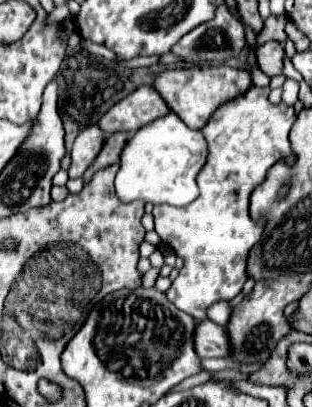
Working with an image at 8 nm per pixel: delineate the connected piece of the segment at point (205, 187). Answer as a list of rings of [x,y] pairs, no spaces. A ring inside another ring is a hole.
[[[250,88],[244,96],[220,106],[206,128],[208,162],[198,174],[200,196],[184,206],[154,206],[154,222],[160,240],[184,260],[178,278],[166,290],[166,298],[182,312],[196,320],[206,318],[206,310],[214,302],[232,300],[246,282],[246,260],[250,248],[262,236],[262,222],[254,222],[248,214],[252,190],[264,182],[274,162],[286,158],[290,162],[292,148],[288,132],[296,122],[296,112],[288,104],[270,104],[270,88]]]

